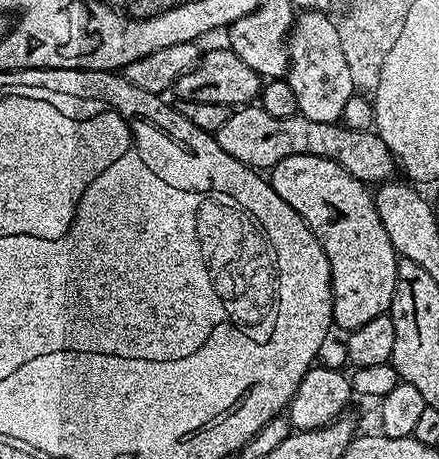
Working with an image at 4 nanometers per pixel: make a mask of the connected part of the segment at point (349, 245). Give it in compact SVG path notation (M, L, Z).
M286 156L269 170L269 181L272 188L309 224L309 228L317 236L321 248L325 248L325 256L331 269L331 291L333 292L334 325L350 332L361 328L361 324L369 324L369 320L377 320L377 316L388 313L393 300L394 282L400 259L397 257L389 235L385 233L385 224L381 224L381 216L377 216L375 199L372 191L357 180L345 168L333 164L333 160L325 160L321 156Z

